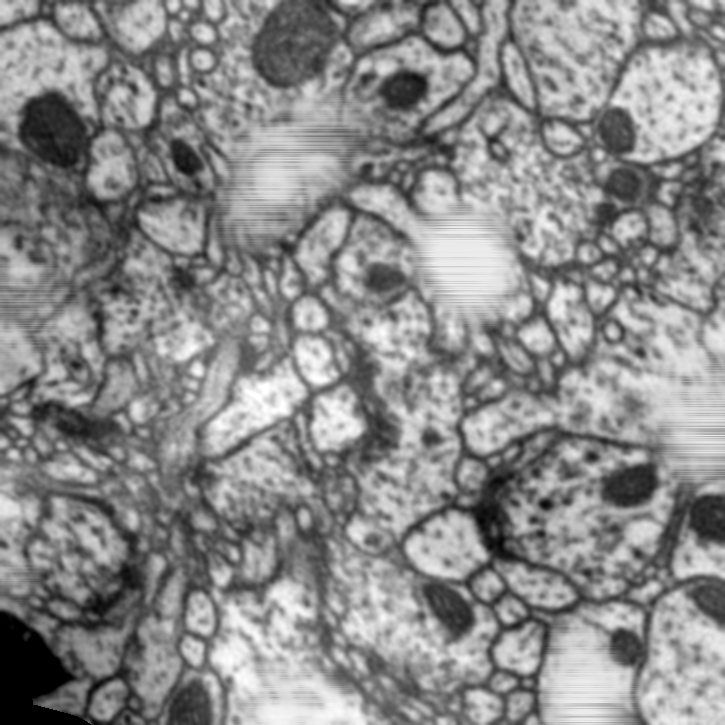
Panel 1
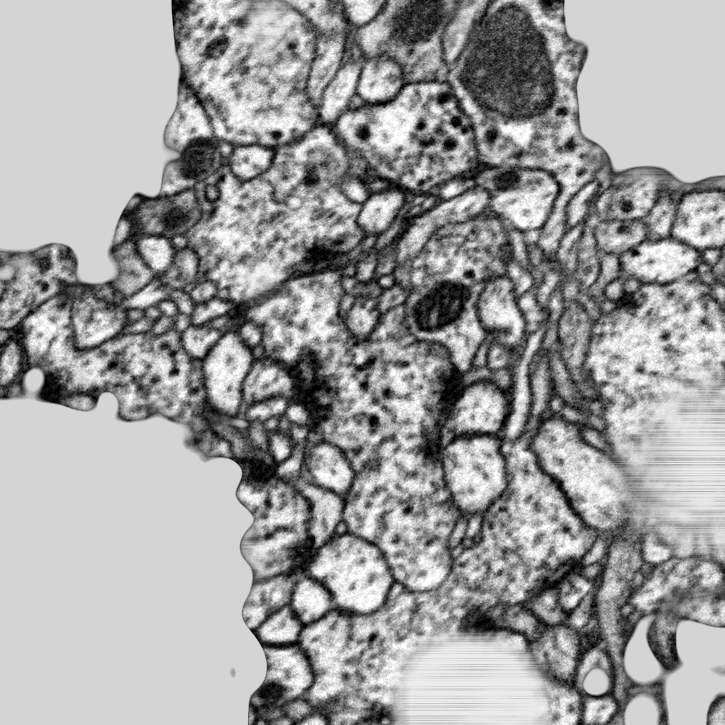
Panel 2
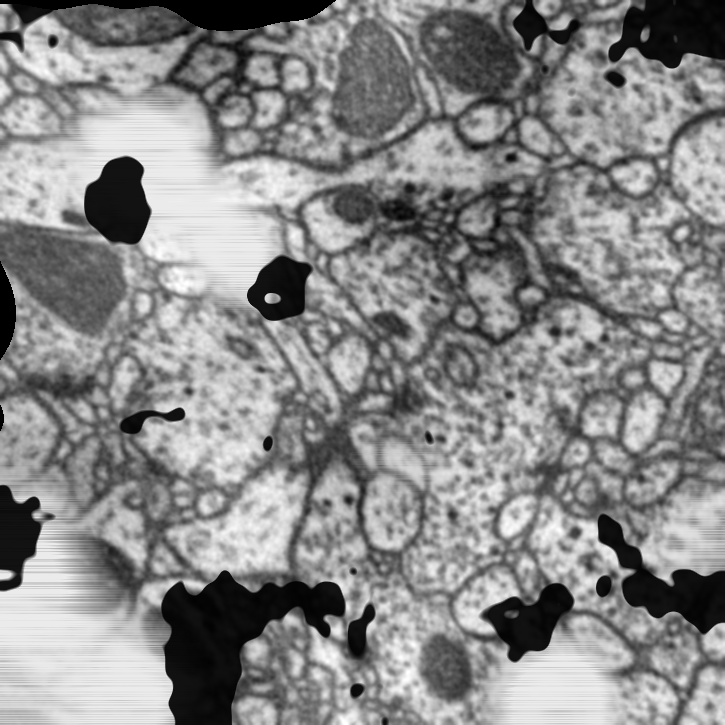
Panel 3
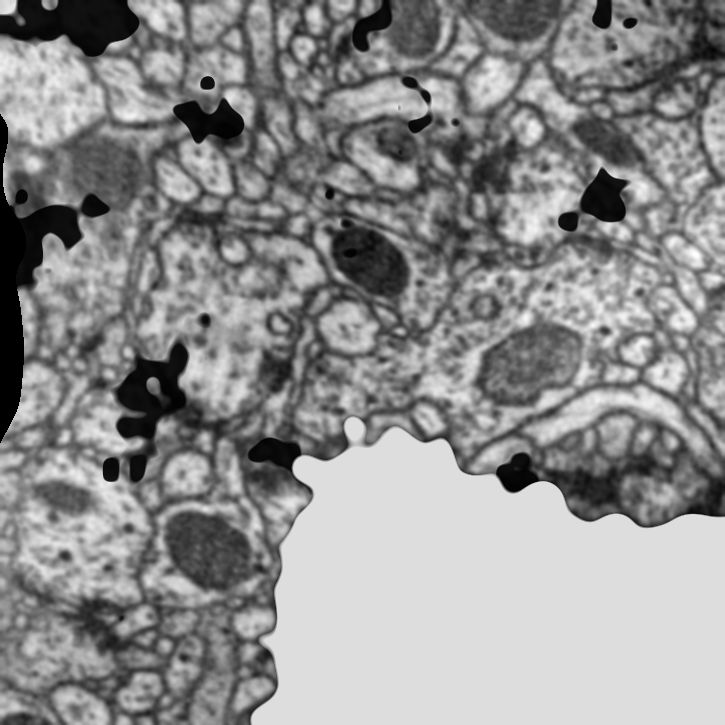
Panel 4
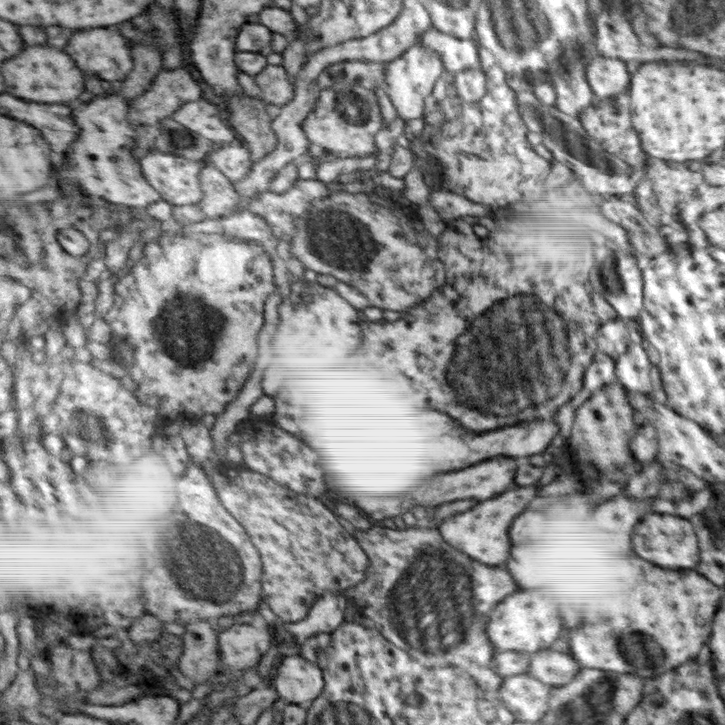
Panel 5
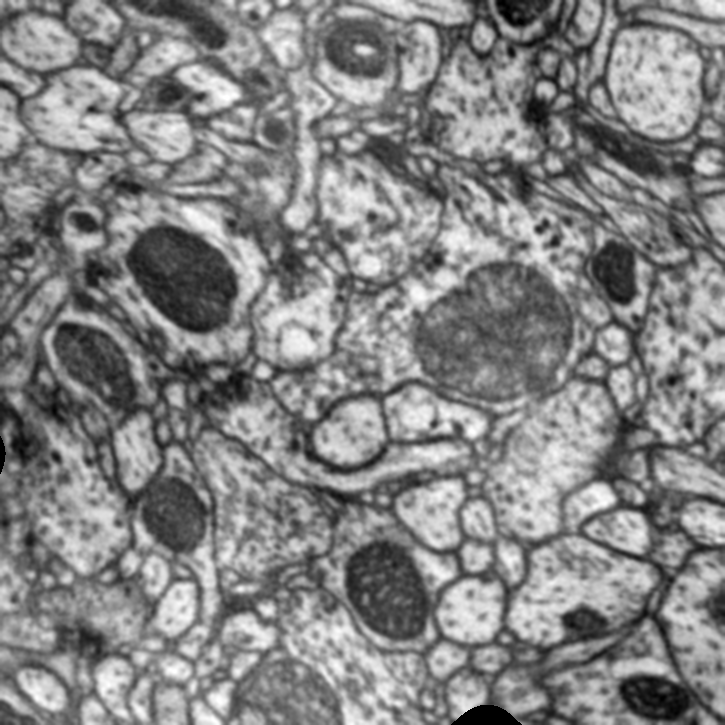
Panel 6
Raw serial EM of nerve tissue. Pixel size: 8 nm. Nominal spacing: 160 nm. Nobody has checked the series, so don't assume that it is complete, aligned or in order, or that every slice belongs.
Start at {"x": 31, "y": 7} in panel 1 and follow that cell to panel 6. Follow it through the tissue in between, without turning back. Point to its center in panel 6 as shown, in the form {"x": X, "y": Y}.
{"x": 34, "y": 42}

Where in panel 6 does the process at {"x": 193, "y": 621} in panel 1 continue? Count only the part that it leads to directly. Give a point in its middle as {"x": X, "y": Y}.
{"x": 178, "y": 610}

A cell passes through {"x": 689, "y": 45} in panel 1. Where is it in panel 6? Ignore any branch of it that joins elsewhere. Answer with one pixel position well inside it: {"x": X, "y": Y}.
{"x": 652, "y": 78}

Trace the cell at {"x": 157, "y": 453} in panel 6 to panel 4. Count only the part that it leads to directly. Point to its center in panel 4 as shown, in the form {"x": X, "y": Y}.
{"x": 189, "y": 476}

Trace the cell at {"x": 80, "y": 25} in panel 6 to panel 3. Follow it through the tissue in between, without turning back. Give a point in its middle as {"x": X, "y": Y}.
{"x": 91, "y": 99}

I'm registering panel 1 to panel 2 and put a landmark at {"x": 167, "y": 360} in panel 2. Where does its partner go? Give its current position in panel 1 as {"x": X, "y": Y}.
{"x": 632, "y": 327}

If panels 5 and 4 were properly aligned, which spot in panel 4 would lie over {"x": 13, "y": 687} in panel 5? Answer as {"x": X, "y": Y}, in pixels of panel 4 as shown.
{"x": 5, "y": 650}

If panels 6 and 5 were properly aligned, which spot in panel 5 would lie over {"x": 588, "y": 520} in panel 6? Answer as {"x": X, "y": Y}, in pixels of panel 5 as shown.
{"x": 636, "y": 529}

